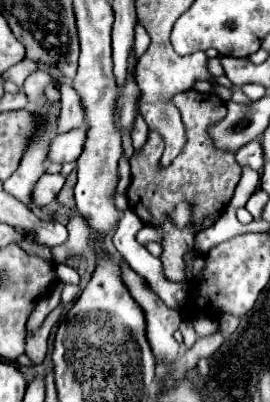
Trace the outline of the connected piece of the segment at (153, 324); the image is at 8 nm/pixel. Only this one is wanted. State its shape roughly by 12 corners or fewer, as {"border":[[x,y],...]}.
{"border":[[116,261],[130,295],[146,313],[154,357],[174,361],[182,351],[172,337],[182,321],[130,265]]}

